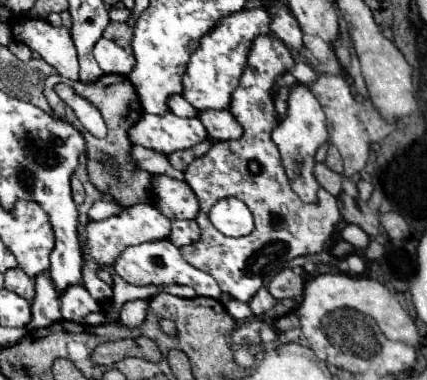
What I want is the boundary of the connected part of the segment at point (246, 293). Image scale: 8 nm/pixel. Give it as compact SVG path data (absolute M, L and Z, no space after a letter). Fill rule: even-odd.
M275 35L257 37L249 53L247 69L239 87L233 91L229 105L231 115L245 129L243 137L235 141L217 141L205 157L195 159L185 171L185 181L197 195L201 207L197 215L201 241L183 247L181 253L189 265L209 273L221 291L231 293L233 299L243 303L247 303L261 289L267 275L281 269L291 259L319 253L341 219L337 197L329 195L325 189L319 191L319 203L315 205L307 205L297 197L281 165L279 149L271 139L271 131L279 125L273 105L273 85L277 77L293 67L293 63L295 59L291 51ZM227 197L241 199L253 213L255 229L243 239L223 239L223 235L209 221L209 209L219 199Z

